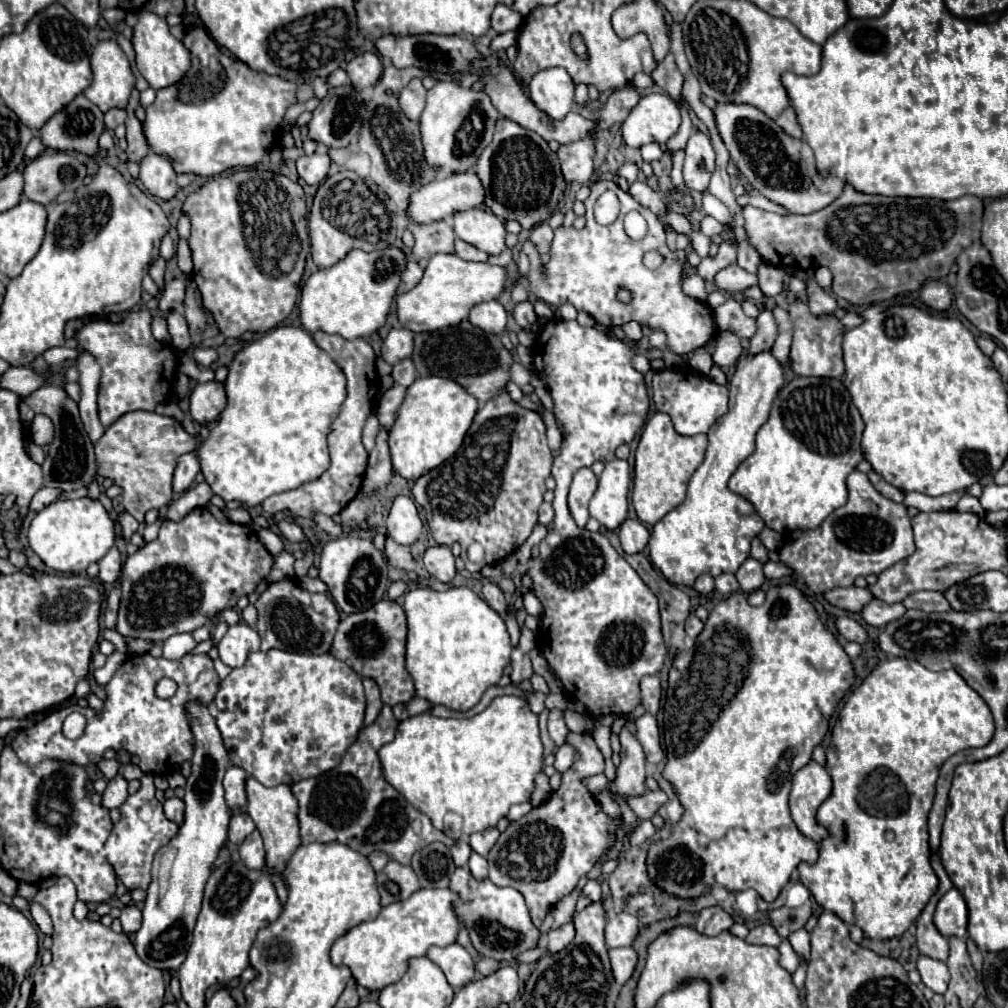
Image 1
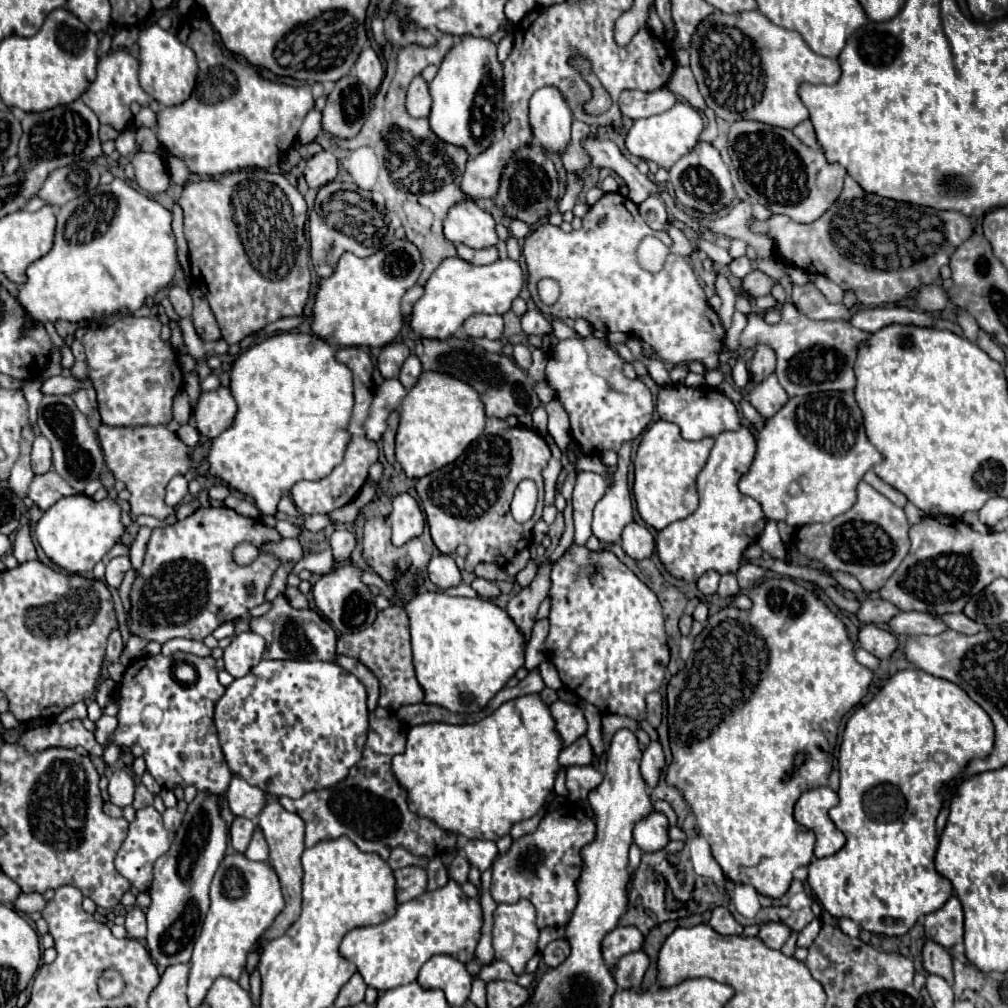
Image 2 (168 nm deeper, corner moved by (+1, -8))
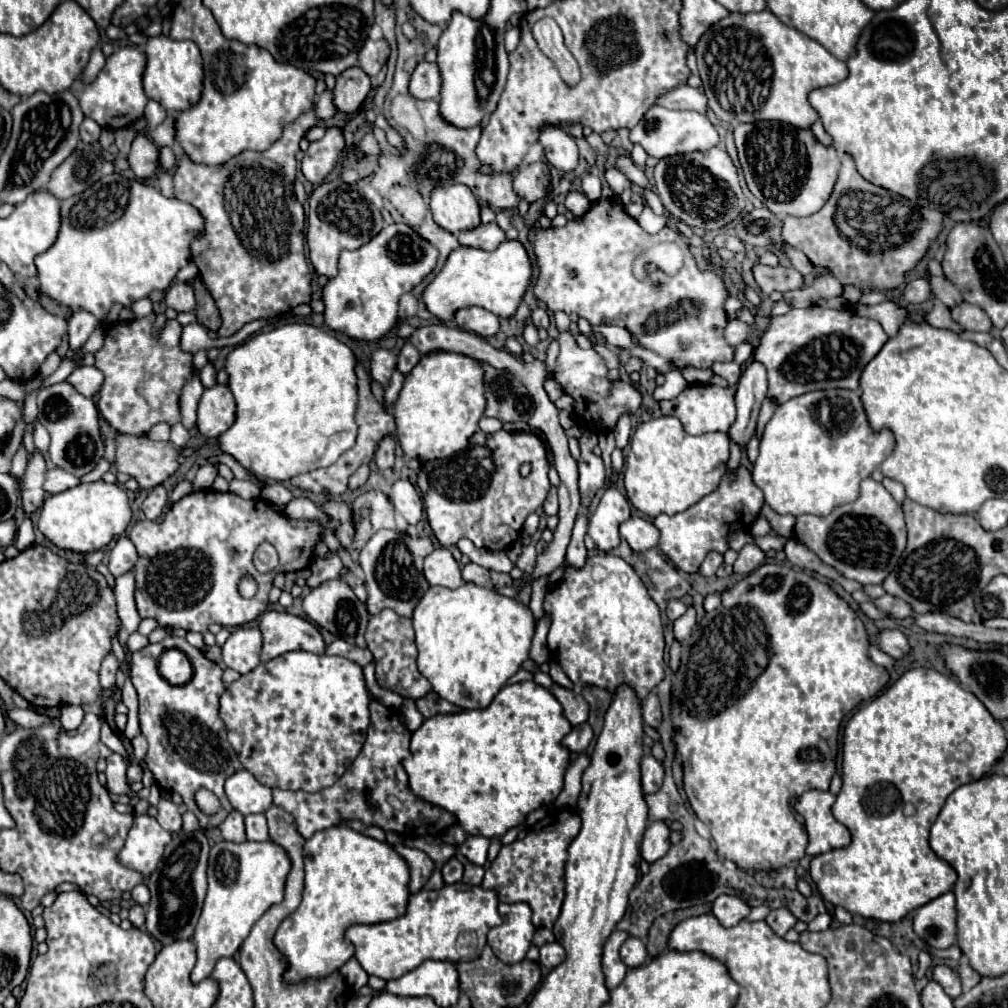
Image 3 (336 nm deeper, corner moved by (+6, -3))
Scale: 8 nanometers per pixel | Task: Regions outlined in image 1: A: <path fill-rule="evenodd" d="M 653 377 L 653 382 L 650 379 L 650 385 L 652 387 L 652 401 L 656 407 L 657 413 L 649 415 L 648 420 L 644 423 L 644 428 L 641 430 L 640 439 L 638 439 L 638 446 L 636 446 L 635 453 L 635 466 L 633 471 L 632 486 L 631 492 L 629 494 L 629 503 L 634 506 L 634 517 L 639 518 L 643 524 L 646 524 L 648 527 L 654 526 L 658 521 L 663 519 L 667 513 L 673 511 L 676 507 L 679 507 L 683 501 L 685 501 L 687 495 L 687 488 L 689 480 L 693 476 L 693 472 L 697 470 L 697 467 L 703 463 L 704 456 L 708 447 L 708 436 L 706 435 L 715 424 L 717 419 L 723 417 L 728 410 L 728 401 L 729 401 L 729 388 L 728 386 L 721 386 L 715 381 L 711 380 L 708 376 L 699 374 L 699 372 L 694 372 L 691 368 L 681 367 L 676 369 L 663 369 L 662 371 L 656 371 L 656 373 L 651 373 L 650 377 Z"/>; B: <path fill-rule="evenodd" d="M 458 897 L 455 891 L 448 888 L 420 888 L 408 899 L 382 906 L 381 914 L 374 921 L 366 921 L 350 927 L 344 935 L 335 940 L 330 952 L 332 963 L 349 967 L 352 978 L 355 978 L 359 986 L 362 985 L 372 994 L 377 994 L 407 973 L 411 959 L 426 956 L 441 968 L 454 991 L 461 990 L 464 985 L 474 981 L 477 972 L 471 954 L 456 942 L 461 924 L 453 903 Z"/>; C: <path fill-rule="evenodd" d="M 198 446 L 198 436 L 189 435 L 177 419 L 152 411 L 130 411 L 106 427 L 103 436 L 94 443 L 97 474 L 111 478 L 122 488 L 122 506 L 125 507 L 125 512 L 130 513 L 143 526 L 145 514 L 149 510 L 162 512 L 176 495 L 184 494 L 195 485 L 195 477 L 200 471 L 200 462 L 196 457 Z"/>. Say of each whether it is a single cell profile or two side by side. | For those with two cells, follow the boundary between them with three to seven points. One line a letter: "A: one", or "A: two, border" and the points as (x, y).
A: two, border (658, 412), (664, 412), (671, 419), (673, 427), (680, 434), (705, 434)
B: two, border (456, 942), (445, 946), (432, 945), (426, 951), (426, 955)
C: two, border (195, 452), (186, 452), (175, 460), (176, 464), (171, 479), (171, 488), (175, 495)

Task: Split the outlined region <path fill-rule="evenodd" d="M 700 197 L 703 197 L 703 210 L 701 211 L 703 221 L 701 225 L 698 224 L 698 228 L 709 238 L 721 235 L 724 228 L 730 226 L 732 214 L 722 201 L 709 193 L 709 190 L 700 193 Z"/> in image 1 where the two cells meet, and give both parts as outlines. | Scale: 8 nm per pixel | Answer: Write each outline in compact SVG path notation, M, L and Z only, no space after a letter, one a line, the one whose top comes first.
M709 190L700 193L700 197L703 197L703 210L701 213L710 215L710 217L714 217L716 221L719 221L725 227L729 227L733 216L728 207L722 201L719 201L717 197L711 195Z
M703 214L701 217L703 221L701 221L701 225L698 224L698 228L702 234L707 235L709 238L722 234L725 228L722 223L719 223L719 221L716 221L714 217L710 217L710 215Z

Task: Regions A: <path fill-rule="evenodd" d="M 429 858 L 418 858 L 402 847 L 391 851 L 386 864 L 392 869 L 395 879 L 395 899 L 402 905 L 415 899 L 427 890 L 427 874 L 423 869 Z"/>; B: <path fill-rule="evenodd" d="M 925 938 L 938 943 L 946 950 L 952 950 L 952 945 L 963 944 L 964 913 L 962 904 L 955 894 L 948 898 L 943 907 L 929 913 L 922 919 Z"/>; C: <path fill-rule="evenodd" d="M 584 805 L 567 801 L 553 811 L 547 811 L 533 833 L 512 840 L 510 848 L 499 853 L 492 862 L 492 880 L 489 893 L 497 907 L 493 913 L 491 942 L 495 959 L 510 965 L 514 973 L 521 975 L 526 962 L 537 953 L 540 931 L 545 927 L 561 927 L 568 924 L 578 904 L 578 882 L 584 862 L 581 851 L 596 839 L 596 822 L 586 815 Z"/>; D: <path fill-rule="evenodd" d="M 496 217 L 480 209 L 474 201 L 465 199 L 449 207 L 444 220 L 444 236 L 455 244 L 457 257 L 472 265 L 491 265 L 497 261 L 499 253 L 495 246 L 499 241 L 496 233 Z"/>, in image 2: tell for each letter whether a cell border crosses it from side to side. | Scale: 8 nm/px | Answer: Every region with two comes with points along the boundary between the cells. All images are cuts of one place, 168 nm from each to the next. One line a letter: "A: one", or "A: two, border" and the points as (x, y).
A: two, border (423, 867), (411, 864), (397, 868), (393, 872)
B: one
C: two, border (497, 904), (510, 903), (520, 898), (526, 898), (534, 908), (534, 922), (539, 931)
D: two, border (455, 244), (466, 244), (477, 249), (495, 246)

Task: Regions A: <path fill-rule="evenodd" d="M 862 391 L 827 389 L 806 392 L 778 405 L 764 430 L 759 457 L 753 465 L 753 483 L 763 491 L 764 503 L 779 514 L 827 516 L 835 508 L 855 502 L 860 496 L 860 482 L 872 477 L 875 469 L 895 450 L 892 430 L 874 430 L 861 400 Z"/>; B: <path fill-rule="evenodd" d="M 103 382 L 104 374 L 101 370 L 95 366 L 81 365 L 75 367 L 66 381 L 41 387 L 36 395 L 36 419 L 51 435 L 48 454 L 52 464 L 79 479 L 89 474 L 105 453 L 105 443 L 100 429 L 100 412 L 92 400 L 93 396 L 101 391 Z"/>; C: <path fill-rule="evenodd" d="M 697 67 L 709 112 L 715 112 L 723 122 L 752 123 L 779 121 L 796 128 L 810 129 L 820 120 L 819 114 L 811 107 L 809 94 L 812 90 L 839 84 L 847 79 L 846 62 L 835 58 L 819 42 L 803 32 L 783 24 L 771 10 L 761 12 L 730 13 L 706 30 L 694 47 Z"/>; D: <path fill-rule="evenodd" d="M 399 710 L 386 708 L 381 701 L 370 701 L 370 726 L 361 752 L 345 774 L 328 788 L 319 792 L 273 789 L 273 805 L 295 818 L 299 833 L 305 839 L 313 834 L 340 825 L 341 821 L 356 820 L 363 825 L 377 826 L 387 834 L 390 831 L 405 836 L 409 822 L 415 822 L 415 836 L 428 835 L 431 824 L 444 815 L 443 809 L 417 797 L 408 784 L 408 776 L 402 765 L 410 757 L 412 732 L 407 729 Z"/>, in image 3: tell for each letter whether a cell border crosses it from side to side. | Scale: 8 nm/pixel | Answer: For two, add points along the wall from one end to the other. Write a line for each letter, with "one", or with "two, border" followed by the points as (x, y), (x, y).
A: one
B: two, border (65, 381), (68, 381), (83, 395), (91, 399)
C: one
D: one

